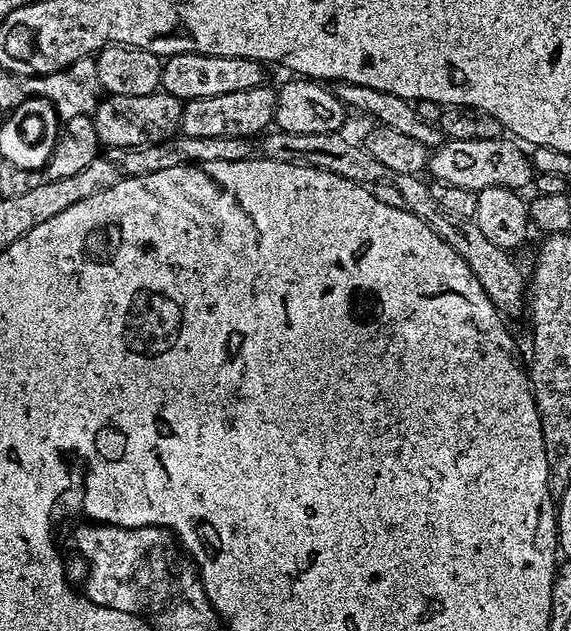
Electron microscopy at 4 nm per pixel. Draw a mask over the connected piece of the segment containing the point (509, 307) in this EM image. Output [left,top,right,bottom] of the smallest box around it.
[260,129,528,317]

